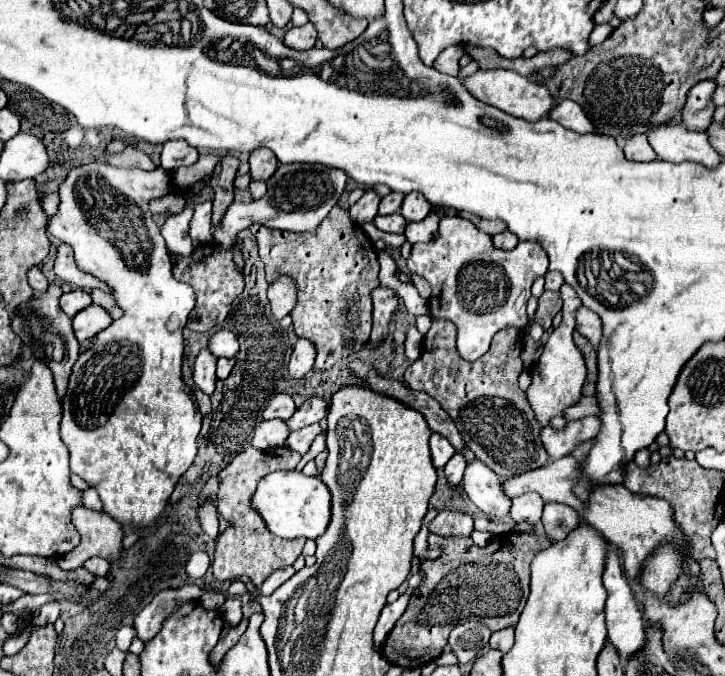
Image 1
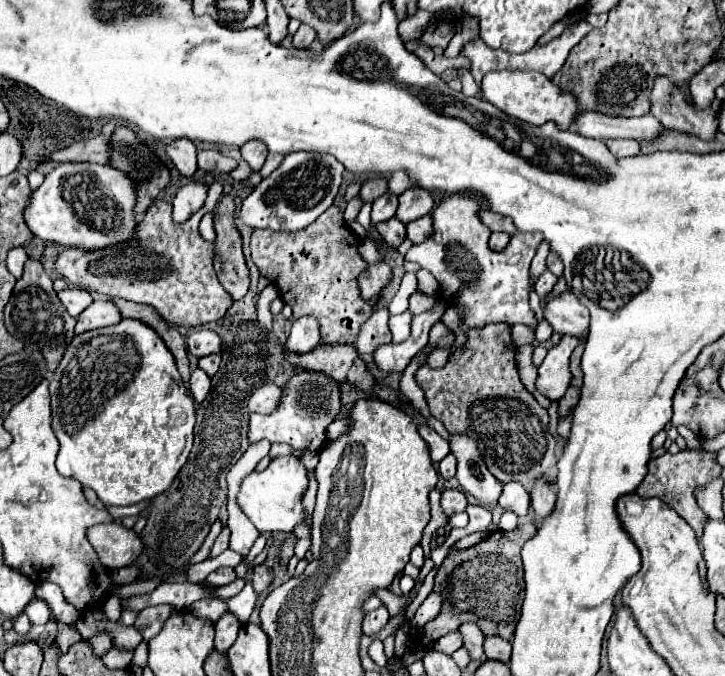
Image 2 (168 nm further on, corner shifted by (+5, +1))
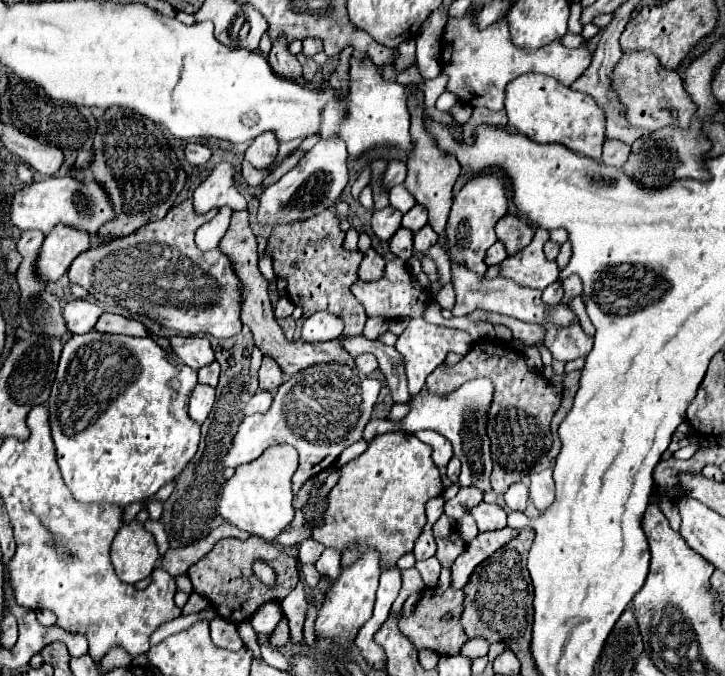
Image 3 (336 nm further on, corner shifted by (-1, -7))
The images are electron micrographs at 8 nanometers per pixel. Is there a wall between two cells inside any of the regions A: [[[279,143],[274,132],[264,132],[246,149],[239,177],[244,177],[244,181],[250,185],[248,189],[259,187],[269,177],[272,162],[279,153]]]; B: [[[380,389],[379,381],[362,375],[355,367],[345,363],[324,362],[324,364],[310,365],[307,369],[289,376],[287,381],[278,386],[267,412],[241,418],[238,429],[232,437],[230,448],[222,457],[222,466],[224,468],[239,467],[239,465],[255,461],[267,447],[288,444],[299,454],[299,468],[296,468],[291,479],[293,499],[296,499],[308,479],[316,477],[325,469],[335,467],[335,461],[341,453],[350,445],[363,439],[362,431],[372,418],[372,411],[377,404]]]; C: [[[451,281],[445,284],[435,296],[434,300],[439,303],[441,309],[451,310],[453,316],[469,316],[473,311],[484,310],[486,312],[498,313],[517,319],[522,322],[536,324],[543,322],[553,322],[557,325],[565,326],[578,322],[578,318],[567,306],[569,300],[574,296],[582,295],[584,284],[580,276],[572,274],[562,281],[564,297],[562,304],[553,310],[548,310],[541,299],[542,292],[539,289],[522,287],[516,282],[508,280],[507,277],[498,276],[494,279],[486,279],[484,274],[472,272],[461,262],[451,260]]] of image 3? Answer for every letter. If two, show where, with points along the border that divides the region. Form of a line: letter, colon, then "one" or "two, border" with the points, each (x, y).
A: two, border (243, 159), (256, 168), (270, 166)
B: one
C: two, border (451, 282), (455, 292), (455, 301), (452, 309)

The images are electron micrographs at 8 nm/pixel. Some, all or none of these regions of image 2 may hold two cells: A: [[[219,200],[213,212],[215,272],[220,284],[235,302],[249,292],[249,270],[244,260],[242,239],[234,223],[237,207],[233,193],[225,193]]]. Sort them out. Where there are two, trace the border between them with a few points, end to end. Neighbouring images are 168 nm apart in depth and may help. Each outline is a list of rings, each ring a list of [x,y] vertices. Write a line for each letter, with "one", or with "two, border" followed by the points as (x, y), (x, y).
A: one

